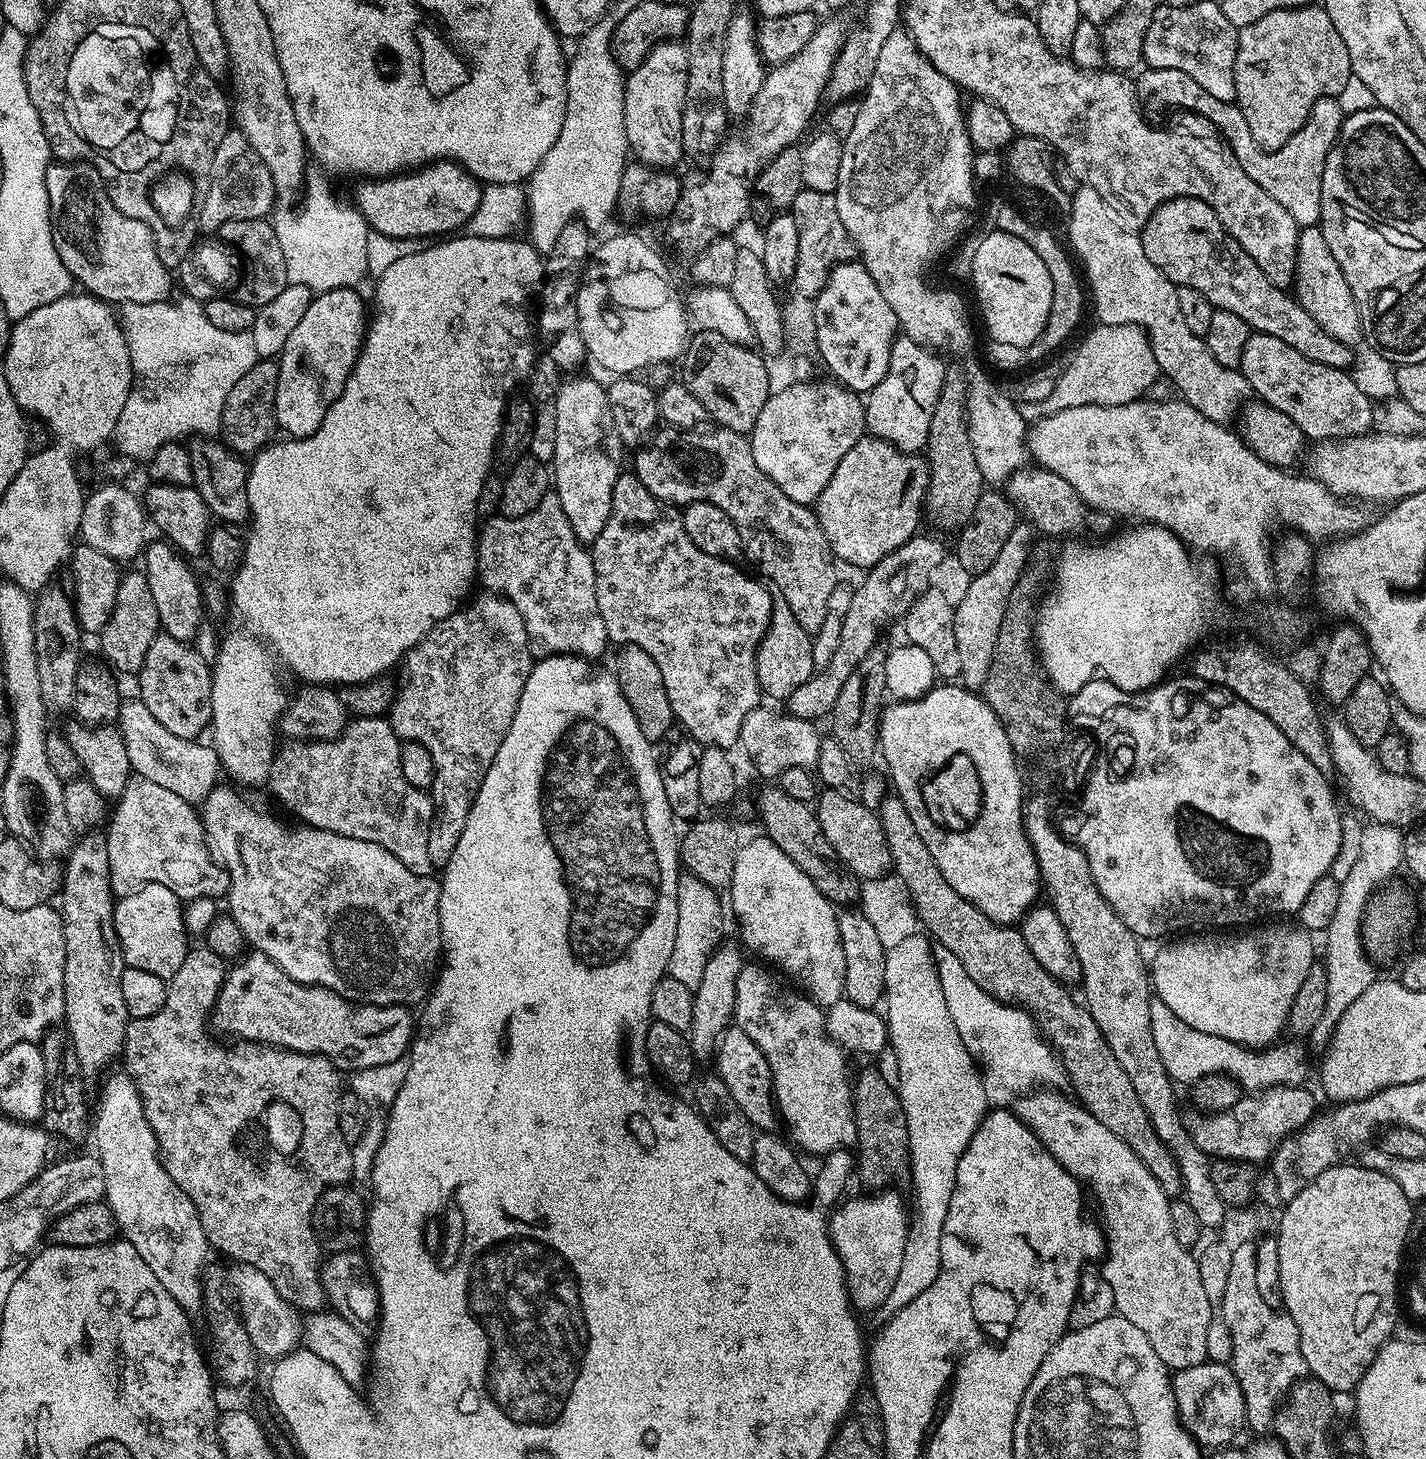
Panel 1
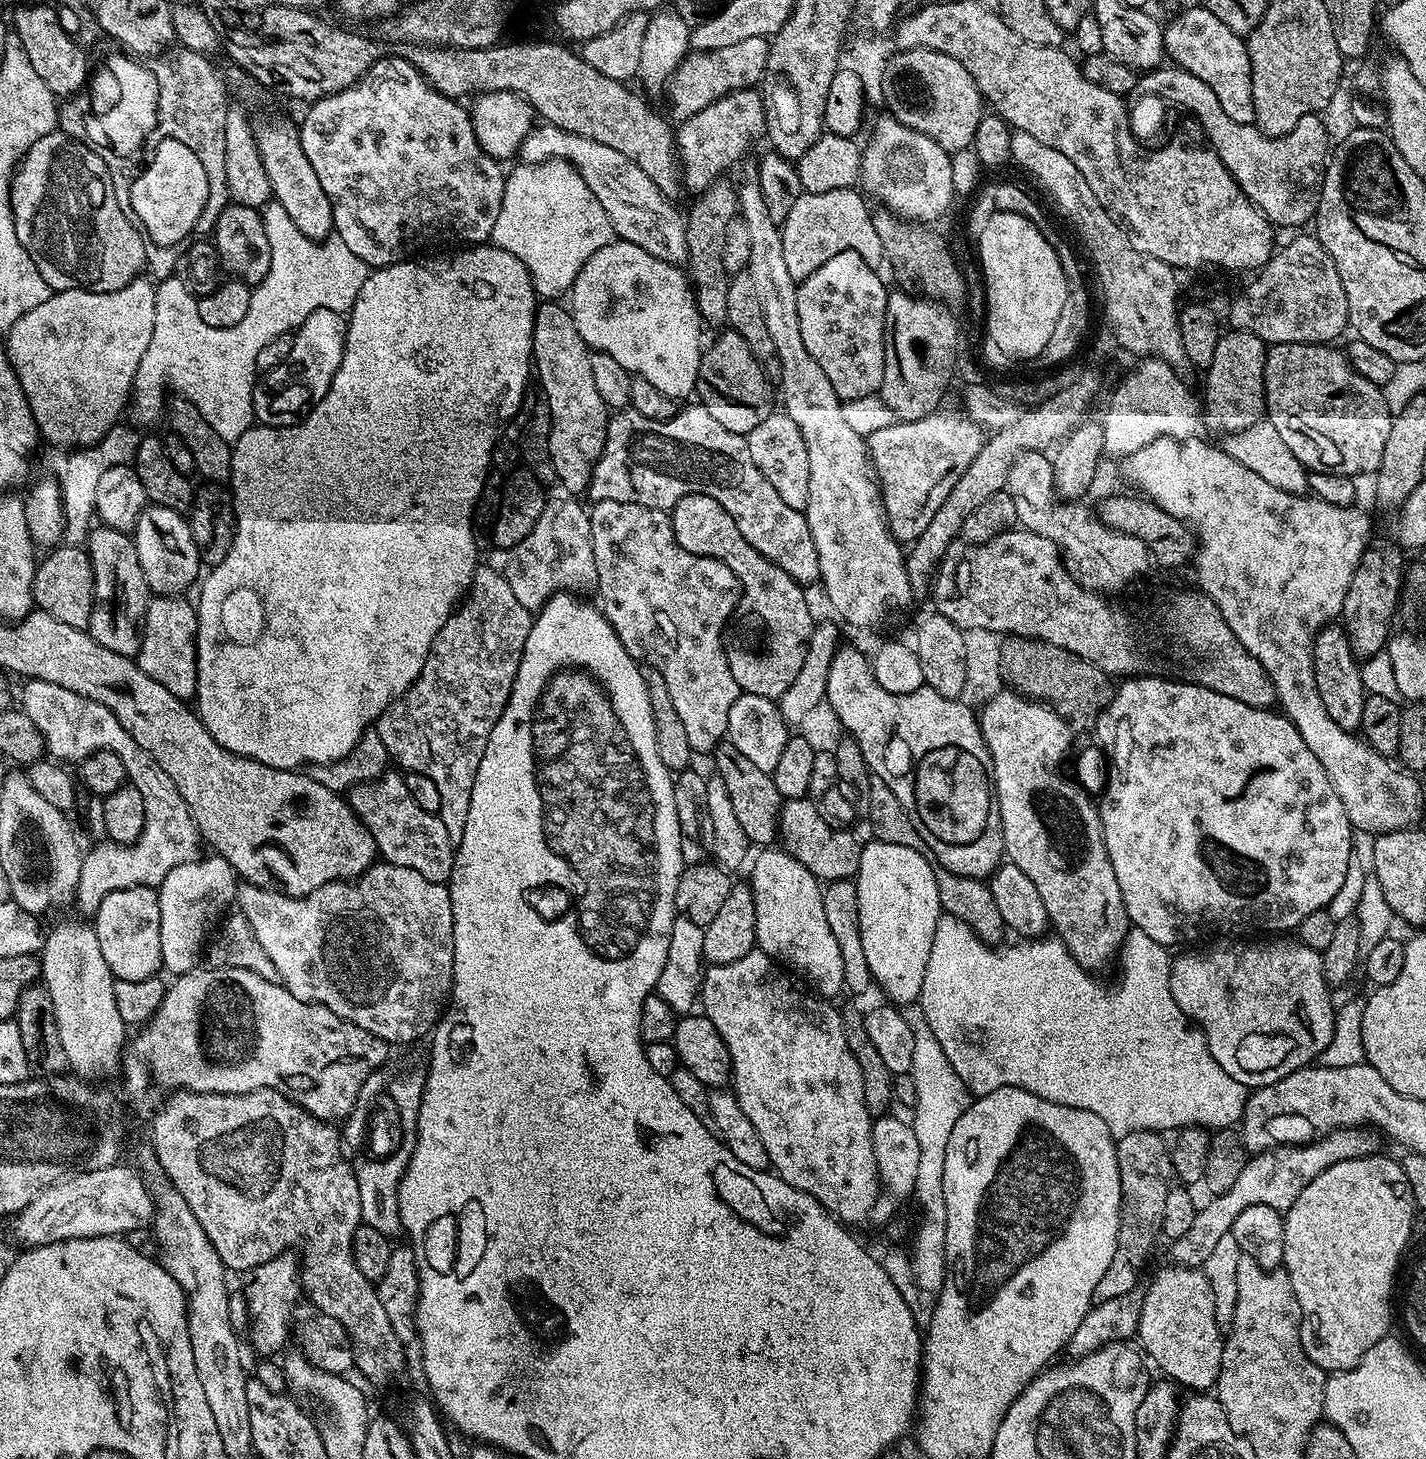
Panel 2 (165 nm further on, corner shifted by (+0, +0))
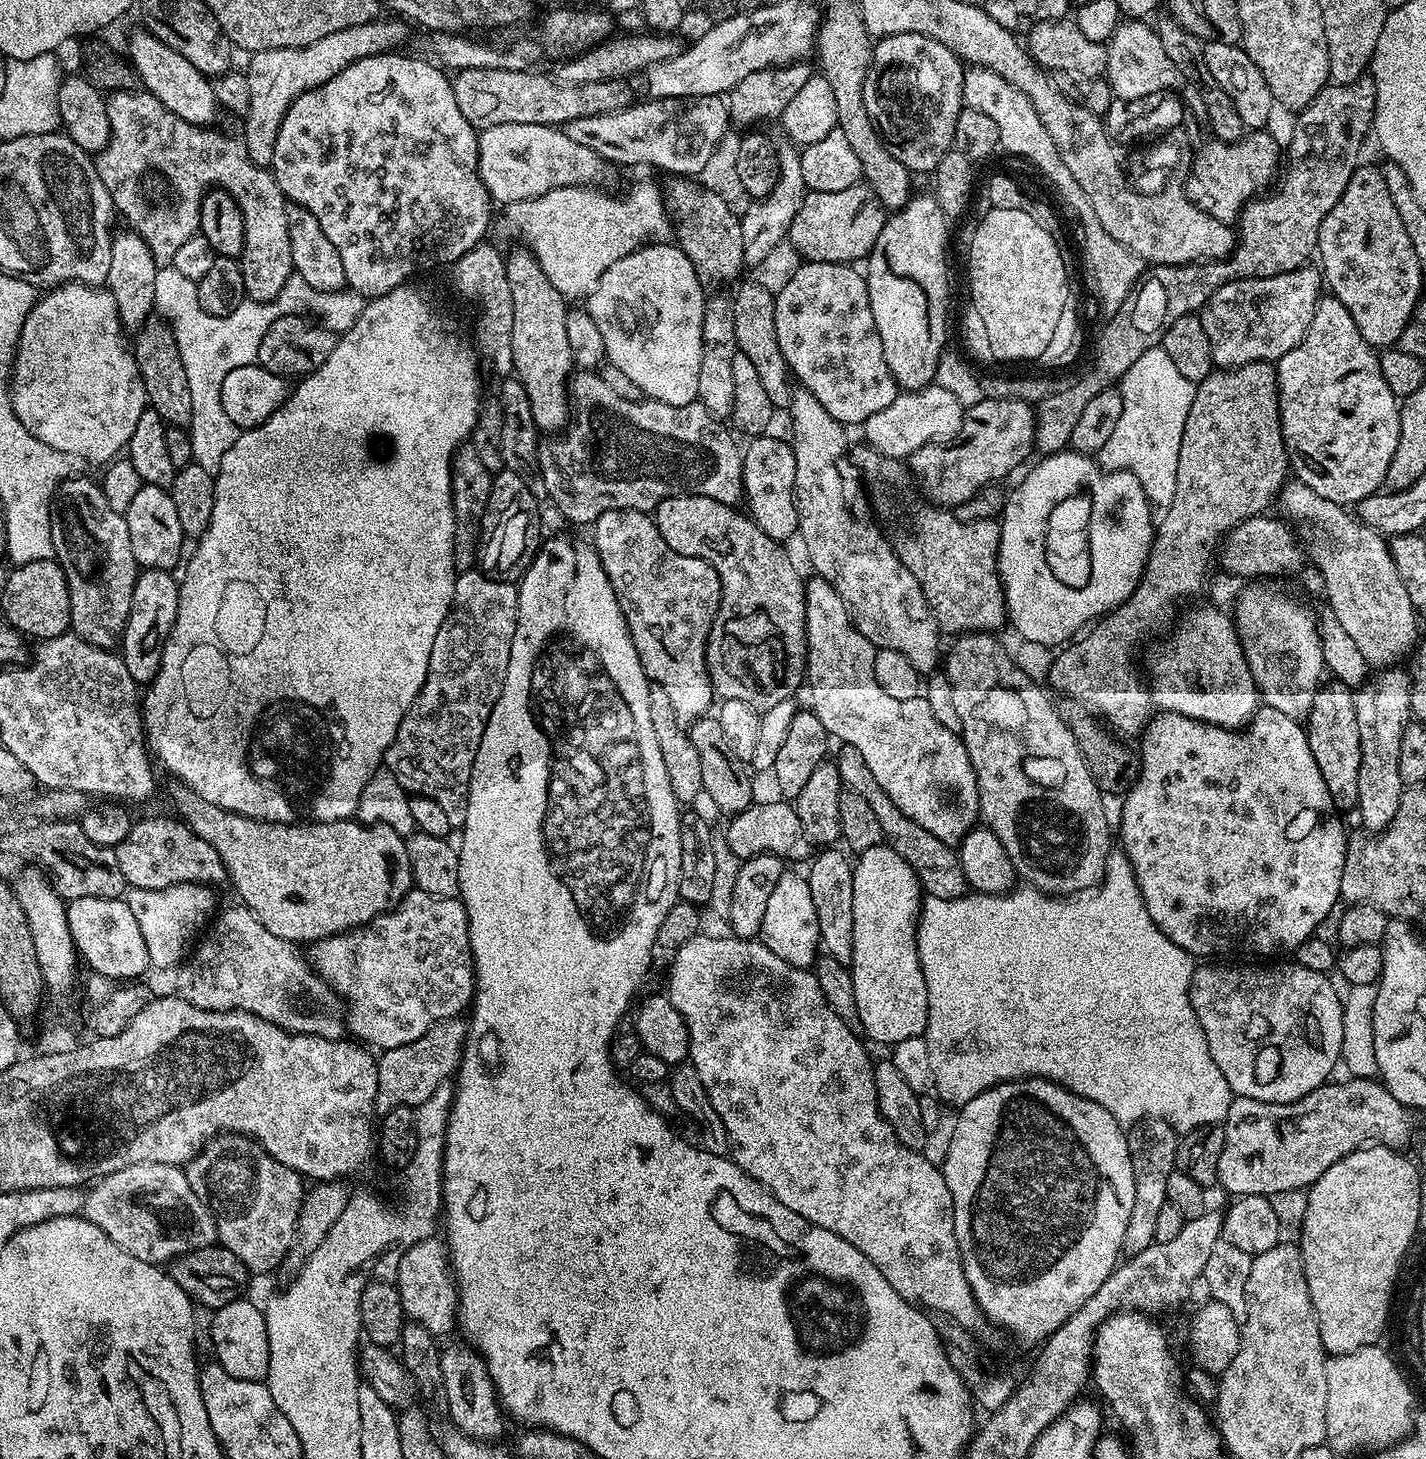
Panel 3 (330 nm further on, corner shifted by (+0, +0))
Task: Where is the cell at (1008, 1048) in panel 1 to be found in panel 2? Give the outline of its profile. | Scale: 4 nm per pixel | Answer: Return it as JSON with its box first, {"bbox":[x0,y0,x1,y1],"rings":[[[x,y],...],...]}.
{"bbox":[918,914,1250,1140],"rings":[[[947,914],[941,915],[940,921],[937,923],[937,929],[934,931],[934,942],[930,951],[930,958],[926,964],[925,977],[922,978],[922,988],[918,999],[919,1013],[924,1017],[925,1022],[930,1026],[930,1030],[934,1034],[934,1038],[938,1038],[938,1046],[942,1046],[942,1050],[946,1053],[946,1058],[950,1058],[950,1066],[954,1066],[954,1074],[958,1074],[958,1078],[962,1078],[962,1082],[967,1086],[969,1093],[973,1097],[985,1096],[994,1090],[998,1090],[1002,1086],[1014,1086],[1022,1090],[1030,1090],[1030,1094],[1038,1094],[1038,1098],[1042,1098],[1046,1102],[1058,1102],[1062,1106],[1074,1106],[1078,1110],[1090,1110],[1090,1114],[1098,1114],[1098,1118],[1102,1118],[1102,1122],[1106,1122],[1106,1130],[1110,1130],[1112,1139],[1121,1140],[1126,1134],[1137,1132],[1138,1130],[1146,1130],[1147,1132],[1158,1132],[1168,1134],[1171,1128],[1173,1130],[1181,1130],[1183,1128],[1191,1128],[1199,1126],[1207,1130],[1219,1130],[1222,1128],[1232,1128],[1239,1125],[1244,1119],[1244,1107],[1248,1101],[1250,1092],[1245,1088],[1242,1082],[1234,1082],[1234,1078],[1230,1078],[1230,1074],[1226,1074],[1226,1070],[1222,1070],[1222,1066],[1218,1066],[1218,1062],[1214,1062],[1214,1054],[1210,1054],[1208,1043],[1204,1041],[1204,1033],[1196,1027],[1193,1021],[1180,1009],[1178,1002],[1174,1002],[1174,994],[1170,994],[1170,970],[1172,969],[1172,960],[1168,956],[1169,949],[1165,945],[1154,942],[1154,938],[1150,938],[1150,934],[1142,934],[1142,930],[1132,928],[1128,937],[1124,940],[1124,947],[1118,953],[1118,965],[1120,964],[1120,977],[1116,980],[1116,989],[1107,988],[1100,980],[1095,980],[1095,975],[1090,974],[1089,969],[1083,968],[1076,959],[1068,952],[1063,942],[1058,938],[1024,938],[1020,944],[1012,944],[1008,949],[1000,948],[1004,946],[993,946],[991,943],[979,940],[974,934],[974,930],[970,930],[970,926],[966,926],[966,922],[962,922],[956,916]]]}

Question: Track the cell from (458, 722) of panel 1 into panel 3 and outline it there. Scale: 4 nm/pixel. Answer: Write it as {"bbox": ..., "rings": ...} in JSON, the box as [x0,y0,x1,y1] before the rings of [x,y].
{"bbox":[383,570,518,829],"rings":[[[479,570],[459,573],[456,577],[456,593],[452,609],[434,638],[434,650],[430,650],[430,662],[426,682],[414,698],[410,710],[402,718],[394,742],[384,751],[383,767],[398,778],[404,791],[417,796],[434,798],[442,806],[450,826],[463,829],[468,809],[468,787],[472,767],[486,722],[500,697],[506,670],[510,662],[510,646],[514,642],[514,630],[518,618],[518,588],[507,580],[495,580]]]}

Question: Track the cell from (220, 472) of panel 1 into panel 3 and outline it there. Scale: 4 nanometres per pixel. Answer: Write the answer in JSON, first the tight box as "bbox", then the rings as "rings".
{"bbox":[134,318,194,428],"rings":[[[160,318],[149,319],[148,323],[139,329],[136,344],[134,340],[134,355],[136,364],[140,368],[140,377],[144,383],[144,389],[148,395],[148,403],[156,413],[169,425],[177,428],[188,428],[192,420],[192,408],[194,409],[194,389],[188,375],[186,366],[182,366],[182,354],[178,354],[178,342],[172,333],[171,323]]]}

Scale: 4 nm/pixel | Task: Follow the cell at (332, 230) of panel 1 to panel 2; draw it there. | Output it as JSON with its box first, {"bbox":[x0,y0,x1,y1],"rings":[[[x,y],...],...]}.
{"bbox":[130,202,370,445],"rings":[[[275,202],[265,204],[262,215],[266,226],[266,238],[272,247],[270,268],[266,278],[262,278],[262,282],[252,288],[250,310],[246,310],[246,318],[242,318],[238,326],[233,328],[206,326],[206,322],[198,318],[197,297],[193,296],[190,290],[186,290],[186,286],[182,286],[182,282],[175,274],[169,276],[167,280],[159,281],[154,306],[154,338],[150,338],[146,354],[142,354],[142,362],[136,371],[130,393],[130,412],[133,412],[142,423],[152,424],[159,416],[161,419],[166,408],[164,387],[169,384],[176,391],[173,393],[198,406],[206,422],[214,426],[215,432],[221,438],[230,445],[235,444],[236,440],[242,438],[242,434],[246,434],[246,430],[254,424],[252,389],[258,380],[256,359],[262,346],[266,346],[270,338],[278,338],[299,328],[310,314],[314,314],[314,310],[328,308],[332,312],[344,314],[354,306],[358,290],[362,290],[362,282],[367,278],[370,269],[358,257],[350,254],[346,242],[342,242],[335,234],[321,241],[306,238],[306,234],[302,234],[302,230],[298,230],[298,226],[290,222],[286,210],[282,210],[282,206]]]}

